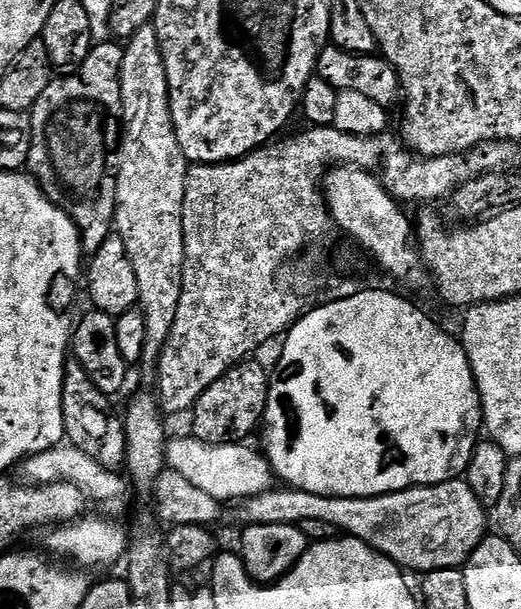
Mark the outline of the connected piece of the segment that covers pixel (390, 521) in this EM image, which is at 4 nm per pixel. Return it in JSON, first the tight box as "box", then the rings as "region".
{"box":[236,478,487,574],"region":[[[454,478],[442,484],[426,484],[408,488],[402,492],[389,492],[385,496],[320,496],[288,486],[274,486],[269,491],[250,496],[236,505],[237,516],[242,525],[255,524],[291,524],[300,525],[300,520],[310,520],[313,524],[330,524],[338,528],[338,533],[346,537],[361,540],[376,552],[382,552],[389,560],[394,560],[398,568],[410,573],[424,574],[431,570],[461,568],[468,562],[469,556],[481,544],[487,535],[485,529],[486,505],[475,498],[471,486],[464,479]]]}

